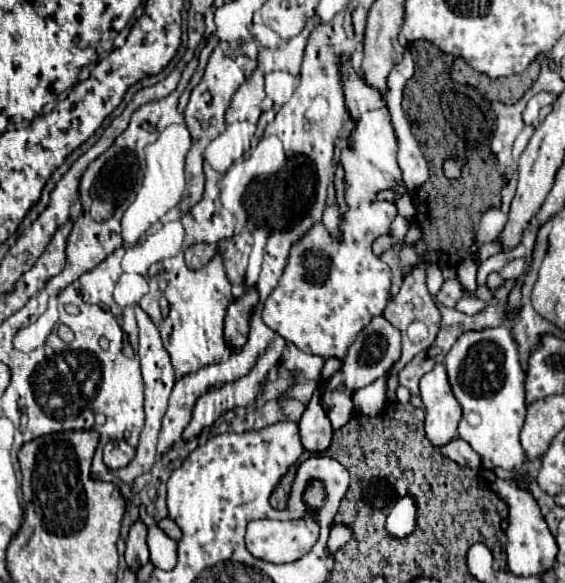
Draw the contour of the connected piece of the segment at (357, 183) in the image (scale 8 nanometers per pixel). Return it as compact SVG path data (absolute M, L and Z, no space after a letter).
M341 54L341 84L345 94L345 106L349 118L353 118L355 128L349 136L347 144L341 148L341 164L345 170L345 204L347 210L339 222L339 238L333 238L329 230L317 222L313 224L289 250L289 260L283 270L283 276L277 288L265 302L263 322L287 341L294 343L300 350L323 356L323 358L339 358L343 360L347 348L355 342L357 334L371 322L373 316L381 316L389 298L391 298L391 268L373 254L373 242L379 236L391 234L391 222L397 216L397 206L393 202L373 202L381 190L405 190L403 174L397 164L397 136L391 124L391 114L385 98L373 90L373 86L365 86L365 78L351 64L347 54Z

